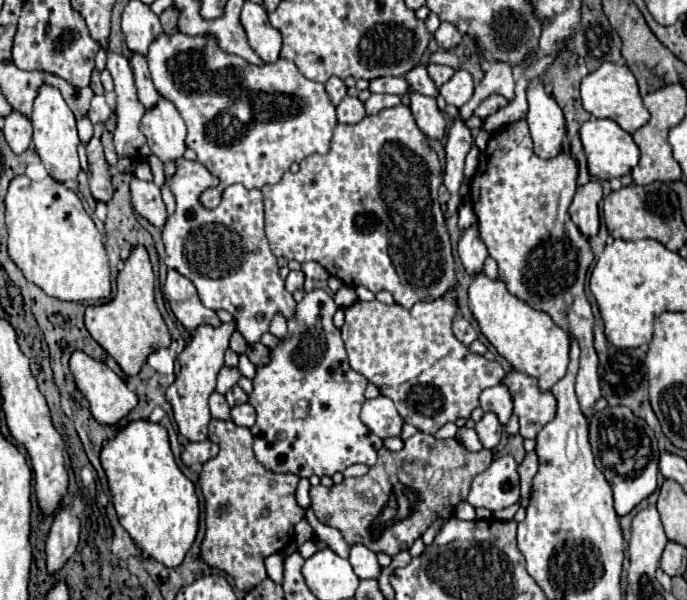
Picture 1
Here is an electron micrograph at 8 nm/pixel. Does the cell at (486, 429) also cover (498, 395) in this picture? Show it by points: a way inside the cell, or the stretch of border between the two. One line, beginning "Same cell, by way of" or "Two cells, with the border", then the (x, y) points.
Two cells, with the border (484, 413), (493, 412), (493, 414), (497, 416), (499, 422), (504, 427)

